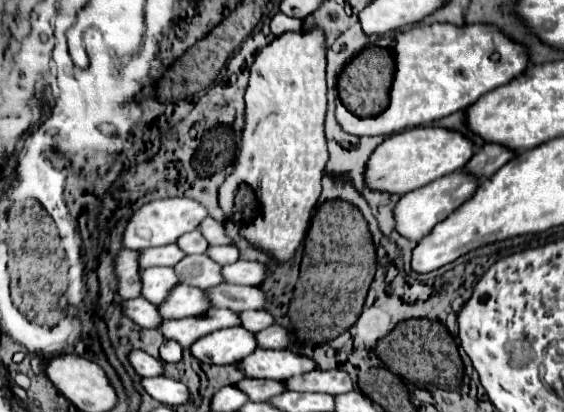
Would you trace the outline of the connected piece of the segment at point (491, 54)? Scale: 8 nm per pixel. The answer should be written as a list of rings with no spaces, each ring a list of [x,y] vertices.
[[[445,22],[433,26],[411,26],[395,36],[395,80],[391,88],[389,108],[383,112],[383,120],[365,120],[353,116],[341,102],[337,102],[337,122],[341,128],[355,136],[393,134],[407,126],[431,124],[443,116],[463,110],[477,102],[485,92],[499,88],[529,66],[531,56],[527,46],[505,36],[491,24],[463,24],[449,26]]]

